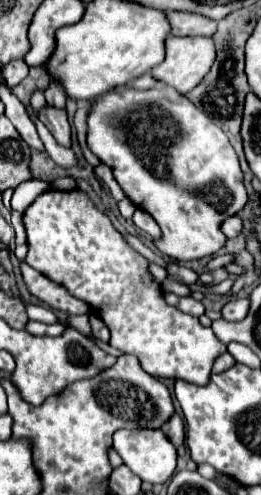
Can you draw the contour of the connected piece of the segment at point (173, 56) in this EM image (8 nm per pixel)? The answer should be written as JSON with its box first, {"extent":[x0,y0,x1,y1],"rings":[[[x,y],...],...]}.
{"extent":[151,36,215,94],"rings":[[[169,36],[167,38],[167,58],[151,74],[173,86],[177,92],[187,94],[193,90],[209,72],[215,60],[213,38],[201,36]]]}

